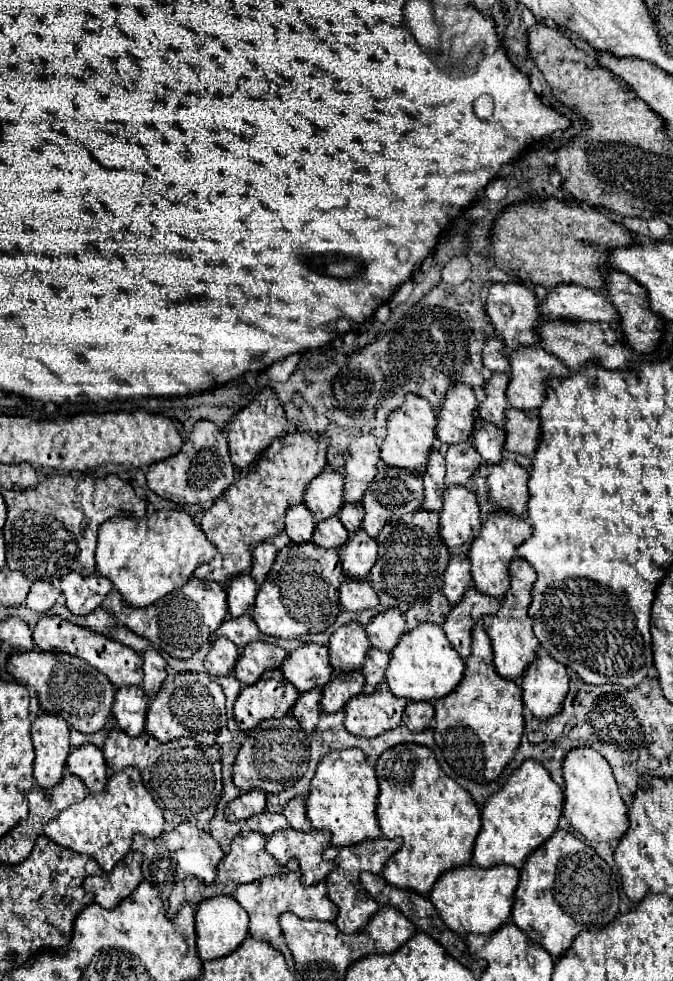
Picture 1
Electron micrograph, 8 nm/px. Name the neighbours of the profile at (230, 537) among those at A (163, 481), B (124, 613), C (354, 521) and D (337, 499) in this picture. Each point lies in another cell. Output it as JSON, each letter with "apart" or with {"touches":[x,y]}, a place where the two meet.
{"A":{"touches":[221,494]},"B":{"touches":[208,580]},"C":"apart","D":{"touches":[311,481]}}

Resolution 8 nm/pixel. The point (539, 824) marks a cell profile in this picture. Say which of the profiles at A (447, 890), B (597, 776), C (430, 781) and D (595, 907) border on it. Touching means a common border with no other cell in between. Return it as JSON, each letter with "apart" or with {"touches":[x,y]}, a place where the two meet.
{"A":{"touches":[496,866]},"B":{"touches":[563,802]},"C":{"touches":[477,835]},"D":{"touches":[537,849]}}

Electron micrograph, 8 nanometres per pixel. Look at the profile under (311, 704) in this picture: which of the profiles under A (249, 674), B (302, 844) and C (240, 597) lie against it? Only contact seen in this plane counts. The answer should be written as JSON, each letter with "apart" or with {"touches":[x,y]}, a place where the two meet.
{"A":"apart","B":"apart","C":"apart"}

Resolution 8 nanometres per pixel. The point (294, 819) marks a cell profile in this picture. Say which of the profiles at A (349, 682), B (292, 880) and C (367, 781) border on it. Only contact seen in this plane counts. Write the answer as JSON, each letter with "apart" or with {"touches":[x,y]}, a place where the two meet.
{"A":"apart","B":"apart","C":{"touches":[306,814]}}

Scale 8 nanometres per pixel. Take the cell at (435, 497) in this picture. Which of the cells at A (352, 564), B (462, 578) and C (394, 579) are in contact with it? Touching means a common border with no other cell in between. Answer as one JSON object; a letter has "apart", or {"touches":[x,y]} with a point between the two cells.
{"A":"apart","B":"apart","C":{"touches":[430,510]}}

